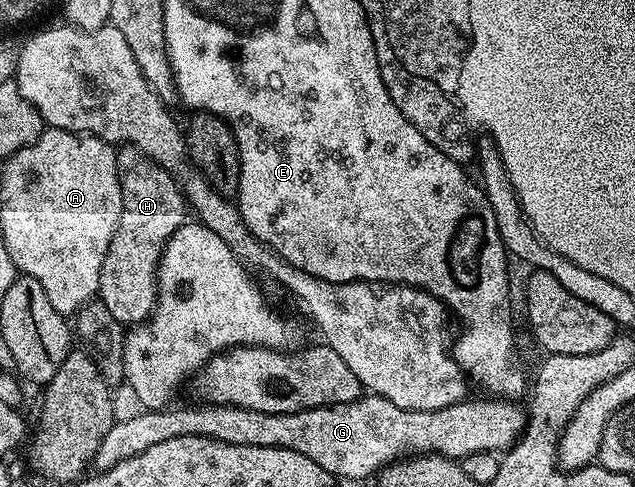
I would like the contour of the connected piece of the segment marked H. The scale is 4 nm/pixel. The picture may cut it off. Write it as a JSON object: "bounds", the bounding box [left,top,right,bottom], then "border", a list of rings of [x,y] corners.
{"bounds":[97,147,188,323],"border":[[[135,147],[117,148],[123,209],[100,268],[97,294],[117,323],[145,323],[158,300],[158,262],[167,241],[188,219],[188,204],[174,178]]]}

